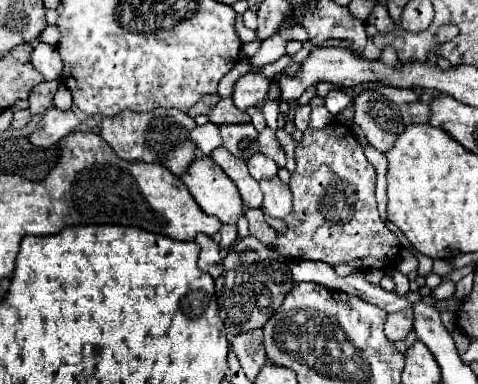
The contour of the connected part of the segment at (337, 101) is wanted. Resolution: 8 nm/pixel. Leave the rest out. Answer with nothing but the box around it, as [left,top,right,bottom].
[325,88,353,114]

